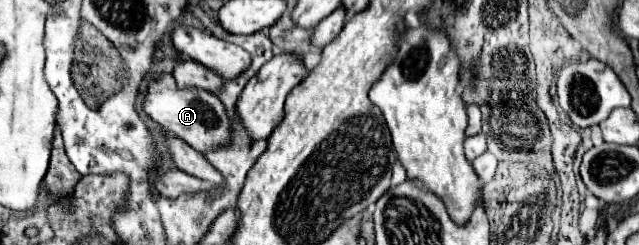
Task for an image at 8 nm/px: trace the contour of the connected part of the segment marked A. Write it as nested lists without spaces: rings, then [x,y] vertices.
[[[162,75],[154,83],[150,83],[144,101],[144,111],[168,133],[174,133],[200,153],[208,153],[212,149],[220,149],[230,143],[232,127],[222,101],[216,95],[210,95],[208,91],[198,91],[194,87],[180,89],[172,75]]]

